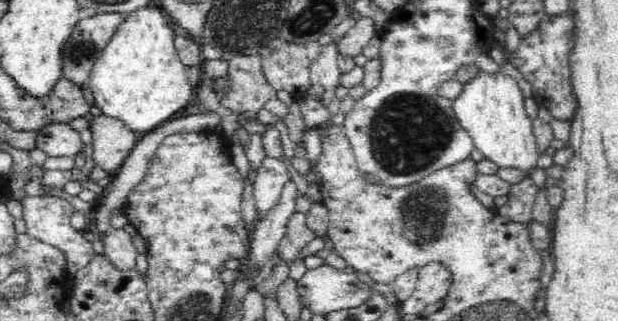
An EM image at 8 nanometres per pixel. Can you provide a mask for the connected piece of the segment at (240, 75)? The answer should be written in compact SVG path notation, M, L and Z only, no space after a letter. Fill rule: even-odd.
M232 54L228 60L229 89L223 93L217 93L217 99L223 107L236 111L238 114L247 114L249 111L259 112L269 98L277 98L277 91L273 89L265 79L262 72L262 59L257 55Z

